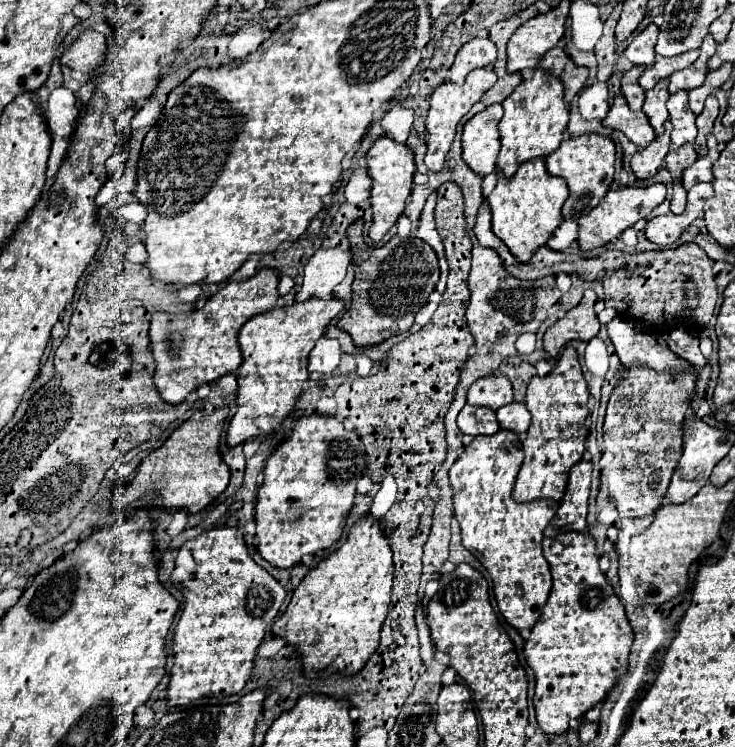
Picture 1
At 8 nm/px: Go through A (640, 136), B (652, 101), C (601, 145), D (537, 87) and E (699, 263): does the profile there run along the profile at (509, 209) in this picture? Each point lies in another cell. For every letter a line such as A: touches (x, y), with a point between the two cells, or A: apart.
A: apart
B: apart
C: touches (564, 180)
D: touches (519, 166)
E: touches (502, 240)

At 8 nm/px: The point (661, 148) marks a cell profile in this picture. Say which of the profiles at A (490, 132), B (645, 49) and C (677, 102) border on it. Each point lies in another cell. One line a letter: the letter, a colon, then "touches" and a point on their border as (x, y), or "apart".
A: apart
B: apart
C: touches (670, 131)

